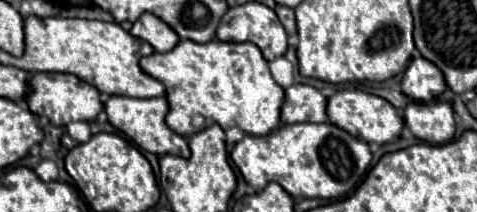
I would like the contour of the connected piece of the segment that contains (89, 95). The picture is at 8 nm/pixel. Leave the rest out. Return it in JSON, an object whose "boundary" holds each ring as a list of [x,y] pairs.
{"boundary":[[[48,72],[32,74],[28,80],[28,86],[30,88],[26,92],[26,104],[30,112],[38,116],[46,116],[54,126],[66,126],[68,122],[74,122],[74,120],[90,122],[102,110],[100,92],[72,74],[48,74]]]}

